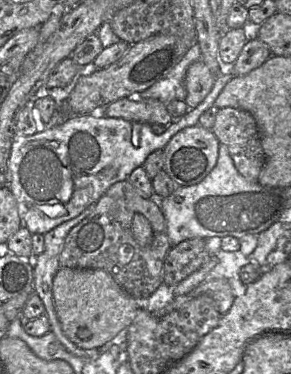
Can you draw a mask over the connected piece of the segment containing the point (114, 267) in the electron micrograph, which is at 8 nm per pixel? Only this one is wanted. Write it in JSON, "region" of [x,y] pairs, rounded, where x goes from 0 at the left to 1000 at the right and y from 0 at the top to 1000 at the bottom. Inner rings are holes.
{"region":[[[423,481],[392,489],[326,545],[323,564],[237,618],[203,687],[203,709],[210,717],[361,722],[443,789],[474,802],[509,797],[560,759],[564,698],[584,666],[574,596],[546,535],[491,527],[443,481]],[[467,570],[488,572],[519,599],[526,644],[512,660],[481,658],[457,631],[454,588]]]}

